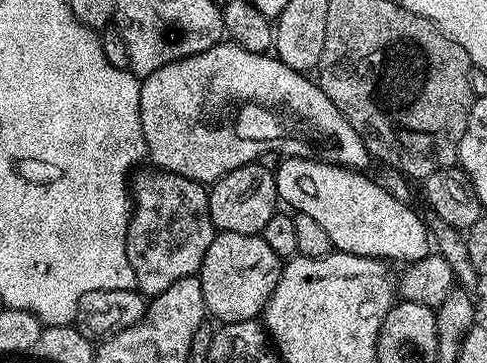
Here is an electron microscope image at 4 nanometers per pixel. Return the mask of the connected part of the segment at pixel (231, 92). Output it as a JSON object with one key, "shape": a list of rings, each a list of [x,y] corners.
{"shape":[[[230,40],[218,42],[213,48],[209,48],[205,52],[197,52],[188,58],[165,64],[161,68],[157,68],[151,75],[144,77],[139,84],[139,91],[141,92],[141,132],[145,132],[147,158],[150,161],[155,161],[152,163],[158,169],[171,170],[175,174],[204,184],[218,182],[229,172],[247,165],[248,162],[258,160],[261,152],[269,152],[270,150],[276,150],[278,154],[293,158],[313,158],[321,162],[332,162],[335,166],[348,166],[350,170],[366,171],[367,165],[372,165],[373,159],[367,153],[361,136],[357,136],[353,124],[349,124],[349,120],[345,120],[345,116],[341,116],[337,104],[333,104],[333,100],[329,100],[329,96],[325,96],[325,92],[320,88],[318,81],[311,79],[310,82],[307,78],[310,77],[304,71],[289,68],[280,58],[274,57],[270,53],[249,52],[245,48],[236,46]]]}

